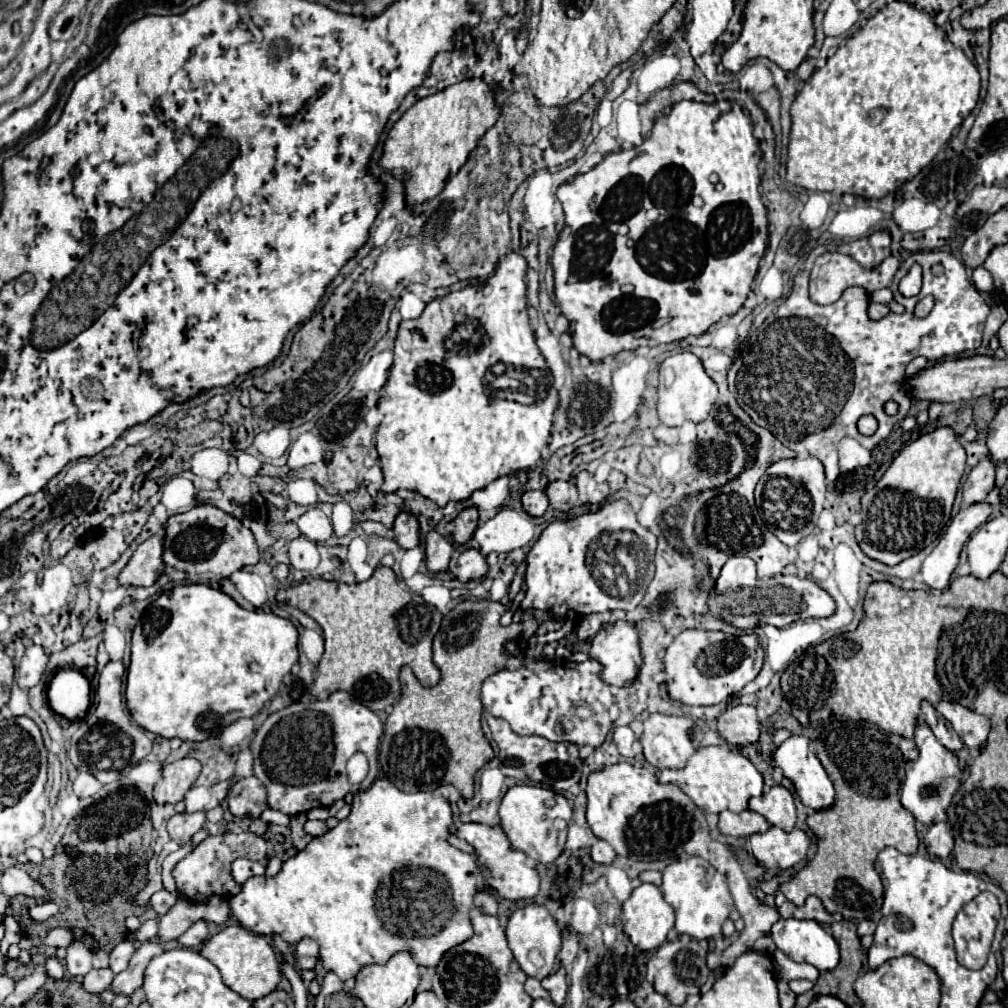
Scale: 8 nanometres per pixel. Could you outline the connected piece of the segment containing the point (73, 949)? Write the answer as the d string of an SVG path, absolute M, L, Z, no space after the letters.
M74 941L68 947L68 955L66 955L66 969L72 977L76 975L86 975L92 969L93 953L84 947L82 943Z

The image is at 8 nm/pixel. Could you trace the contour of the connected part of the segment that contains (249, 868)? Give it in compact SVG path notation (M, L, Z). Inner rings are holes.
M236 859L232 863L232 877L236 879L236 883L246 883L250 877L254 875L264 875L266 865L258 863L258 861L250 861L250 859Z

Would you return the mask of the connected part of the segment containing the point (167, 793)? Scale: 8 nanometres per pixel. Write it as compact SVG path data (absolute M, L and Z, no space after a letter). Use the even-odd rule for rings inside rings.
M180 759L162 767L162 779L154 785L154 801L156 803L178 803L184 799L186 791L198 779L202 765L192 759Z

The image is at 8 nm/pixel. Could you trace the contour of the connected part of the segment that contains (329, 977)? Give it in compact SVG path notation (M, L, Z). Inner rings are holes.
M331 971L327 972L321 985L321 991L316 997L316 1002L323 1003L324 998L327 995L334 994L336 991L340 991L340 987L342 987L342 981L338 979L338 976Z

